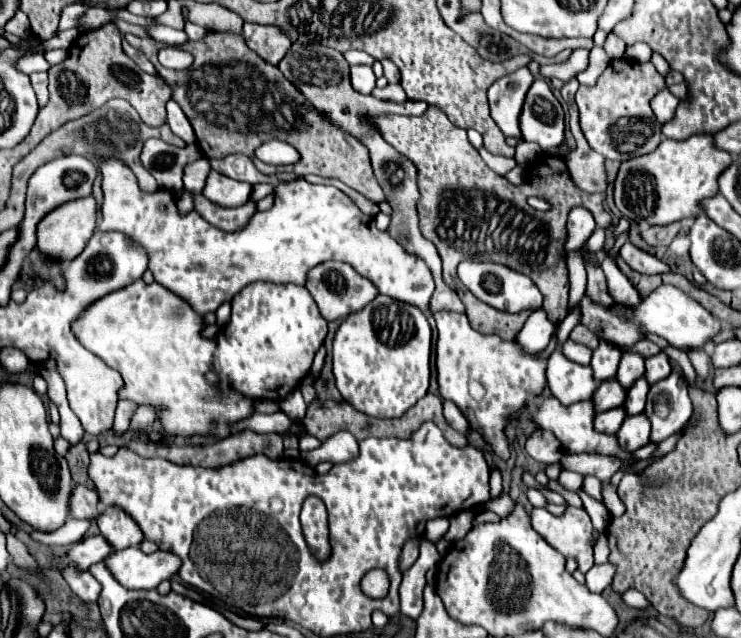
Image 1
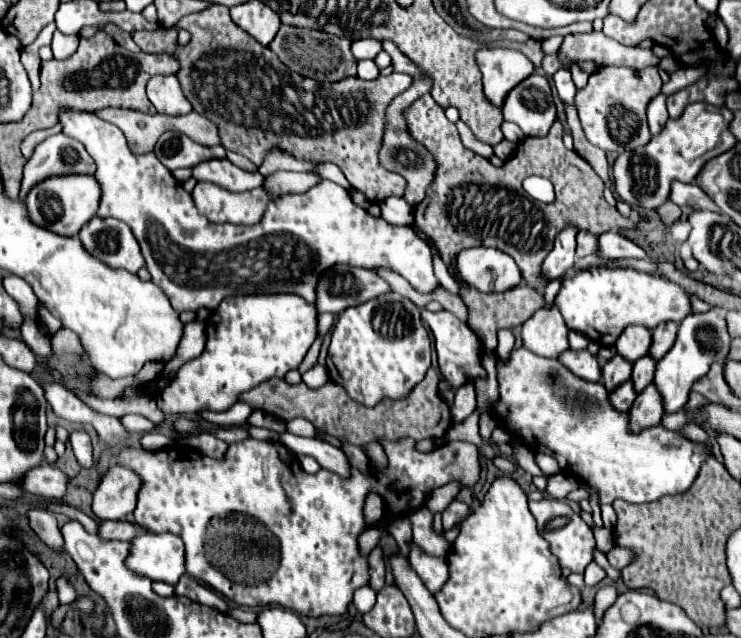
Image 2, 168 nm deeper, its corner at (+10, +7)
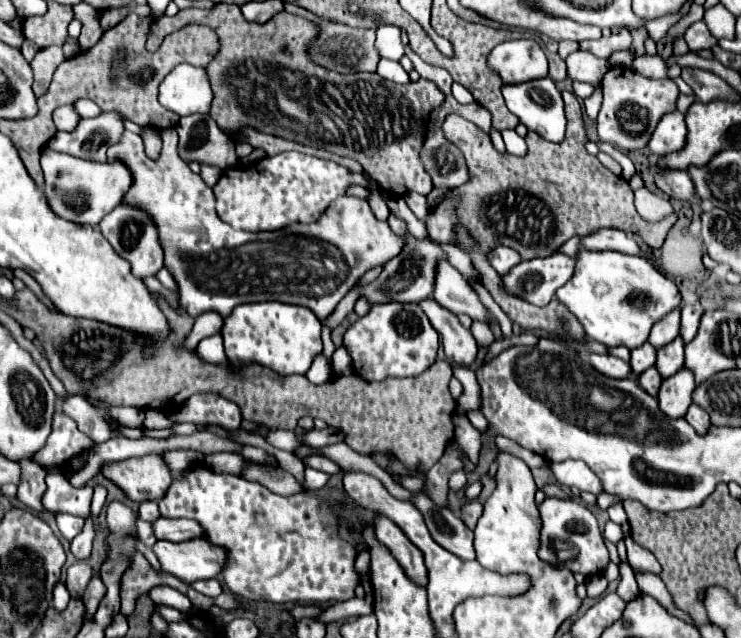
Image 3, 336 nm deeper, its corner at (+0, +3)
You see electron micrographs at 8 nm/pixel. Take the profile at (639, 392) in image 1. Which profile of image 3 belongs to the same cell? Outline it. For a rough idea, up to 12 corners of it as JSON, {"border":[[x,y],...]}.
{"border":[[679,336],[657,352],[663,378],[683,368],[685,342]]}

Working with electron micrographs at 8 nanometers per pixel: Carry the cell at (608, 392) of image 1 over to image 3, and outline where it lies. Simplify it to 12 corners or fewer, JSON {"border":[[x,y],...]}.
{"border":[[649,342],[631,350],[633,374],[655,364],[657,348]]}

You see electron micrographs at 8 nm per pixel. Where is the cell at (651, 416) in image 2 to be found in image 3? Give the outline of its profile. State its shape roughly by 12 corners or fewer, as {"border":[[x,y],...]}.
{"border":[[687,368],[665,378],[659,408],[683,418],[691,406],[695,378]]}

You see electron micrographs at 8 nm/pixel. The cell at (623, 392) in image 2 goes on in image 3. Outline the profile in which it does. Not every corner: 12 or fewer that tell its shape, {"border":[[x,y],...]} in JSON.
{"border":[[655,366],[639,376],[639,384],[651,396],[657,396],[663,378]]}

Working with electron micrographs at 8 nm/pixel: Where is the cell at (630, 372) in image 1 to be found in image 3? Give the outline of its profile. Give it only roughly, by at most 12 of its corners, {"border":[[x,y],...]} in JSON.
{"border":[[679,310],[661,318],[649,342],[663,348],[679,336]]}

